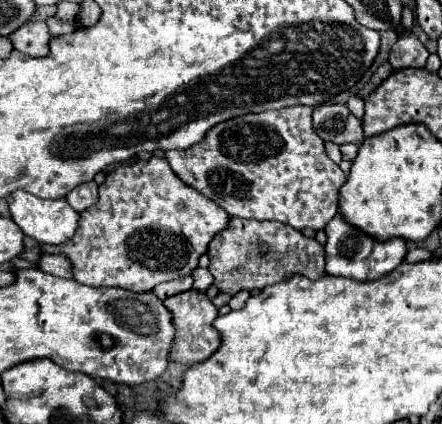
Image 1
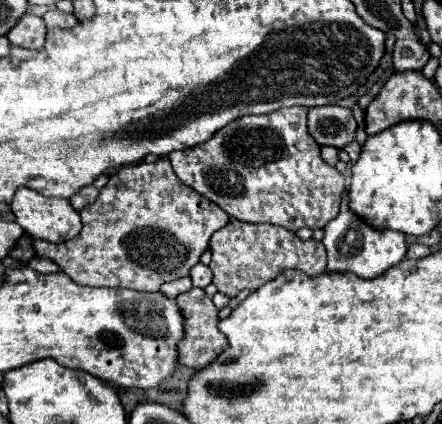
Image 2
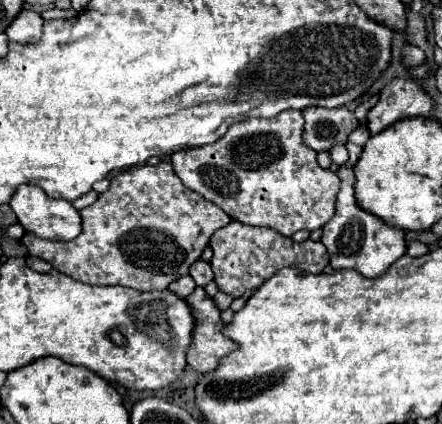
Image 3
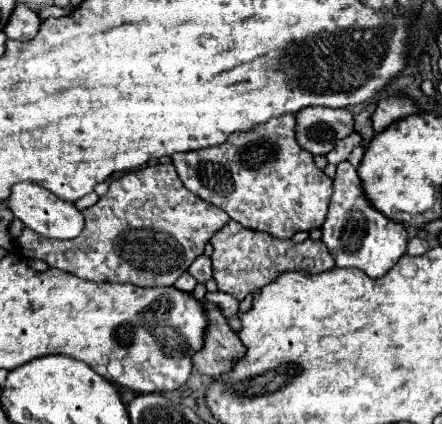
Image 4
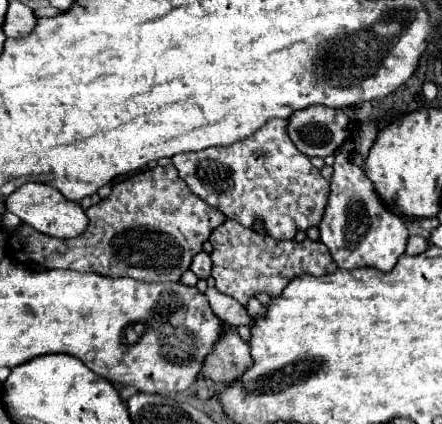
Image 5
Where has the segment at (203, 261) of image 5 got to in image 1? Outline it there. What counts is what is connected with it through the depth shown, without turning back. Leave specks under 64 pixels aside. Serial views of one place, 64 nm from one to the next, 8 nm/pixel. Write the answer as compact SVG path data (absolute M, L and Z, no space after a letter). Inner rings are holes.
M196 268L192 272L192 278L194 278L194 288L200 290L200 292L206 292L212 286L212 282L214 282L210 270L206 270L206 268Z

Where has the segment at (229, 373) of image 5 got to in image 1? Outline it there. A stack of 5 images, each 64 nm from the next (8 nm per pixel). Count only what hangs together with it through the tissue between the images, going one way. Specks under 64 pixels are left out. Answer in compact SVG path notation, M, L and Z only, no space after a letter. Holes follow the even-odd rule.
M188 290L188 292L166 298L162 304L172 314L172 324L176 328L176 336L174 336L174 342L170 348L172 360L190 366L190 364L206 360L208 356L212 356L216 352L216 346L220 346L220 334L216 332L212 322L218 316L218 308L212 304L212 300L204 292Z

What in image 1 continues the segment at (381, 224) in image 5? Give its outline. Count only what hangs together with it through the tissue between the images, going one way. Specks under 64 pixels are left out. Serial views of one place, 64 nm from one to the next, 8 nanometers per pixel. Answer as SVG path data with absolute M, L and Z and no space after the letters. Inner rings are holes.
M340 214L334 216L326 228L324 228L328 240L326 240L326 274L330 276L344 276L358 282L370 282L378 280L386 274L390 274L396 266L404 262L406 256L406 242L404 240L386 240L380 244L378 240L368 240L368 236L360 236L356 228L348 228L344 220L340 220Z

